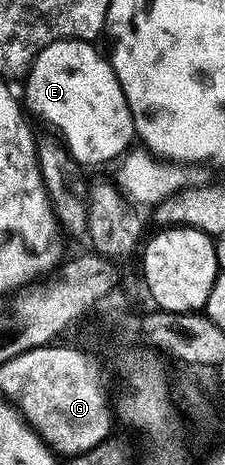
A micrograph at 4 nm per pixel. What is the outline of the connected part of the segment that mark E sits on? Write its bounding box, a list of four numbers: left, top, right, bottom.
[21,41,136,167]

